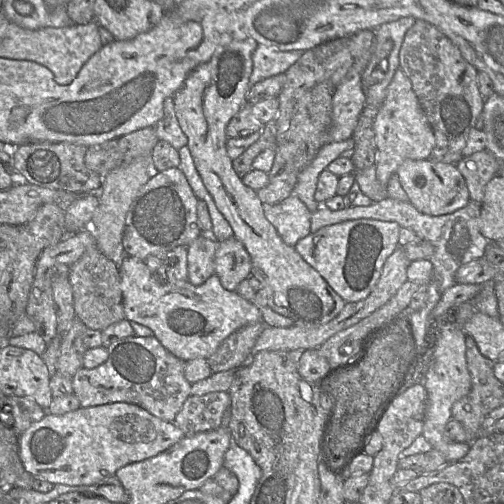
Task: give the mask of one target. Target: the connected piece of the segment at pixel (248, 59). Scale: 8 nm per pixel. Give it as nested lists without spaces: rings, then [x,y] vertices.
[[[254,39],[233,40],[219,47],[209,61],[196,67],[189,73],[182,87],[174,94],[175,113],[182,131],[188,138],[195,167],[210,193],[213,201],[230,224],[234,237],[239,240],[247,250],[251,258],[251,274],[248,277],[251,287],[256,293],[257,302],[260,305],[270,307],[275,312],[290,318],[297,326],[319,326],[326,324],[335,318],[343,309],[346,302],[327,283],[327,281],[309,265],[295,250],[287,245],[275,227],[266,219],[262,202],[256,191],[246,186],[236,174],[232,159],[227,153],[226,129],[230,120],[248,102],[250,90],[250,76],[252,74],[252,54],[258,43]]]

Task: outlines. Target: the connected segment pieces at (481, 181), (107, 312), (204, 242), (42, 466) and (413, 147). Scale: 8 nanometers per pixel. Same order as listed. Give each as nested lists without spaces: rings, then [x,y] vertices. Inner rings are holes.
[[[486,148],[458,162],[457,168],[465,179],[471,200],[482,202],[485,186],[501,167],[501,161]]]
[[[96,244],[88,246],[83,255],[69,267],[76,317],[94,330],[104,330],[123,316],[119,267],[108,259]]]
[[[211,232],[201,233],[188,246],[188,281],[191,284],[201,285],[214,274],[216,245]]]
[[[115,402],[92,407],[80,407],[63,415],[45,413],[43,418],[33,422],[18,438],[19,457],[24,469],[35,479],[70,486],[93,485],[114,476],[117,470],[127,464],[154,457],[185,437],[183,431],[173,422],[155,417],[142,407]]]
[[[399,67],[387,88],[386,97],[374,118],[376,137],[376,176],[380,184],[387,188],[390,177],[407,159],[428,159],[435,145],[435,136],[419,100],[413,91],[408,76]]]

